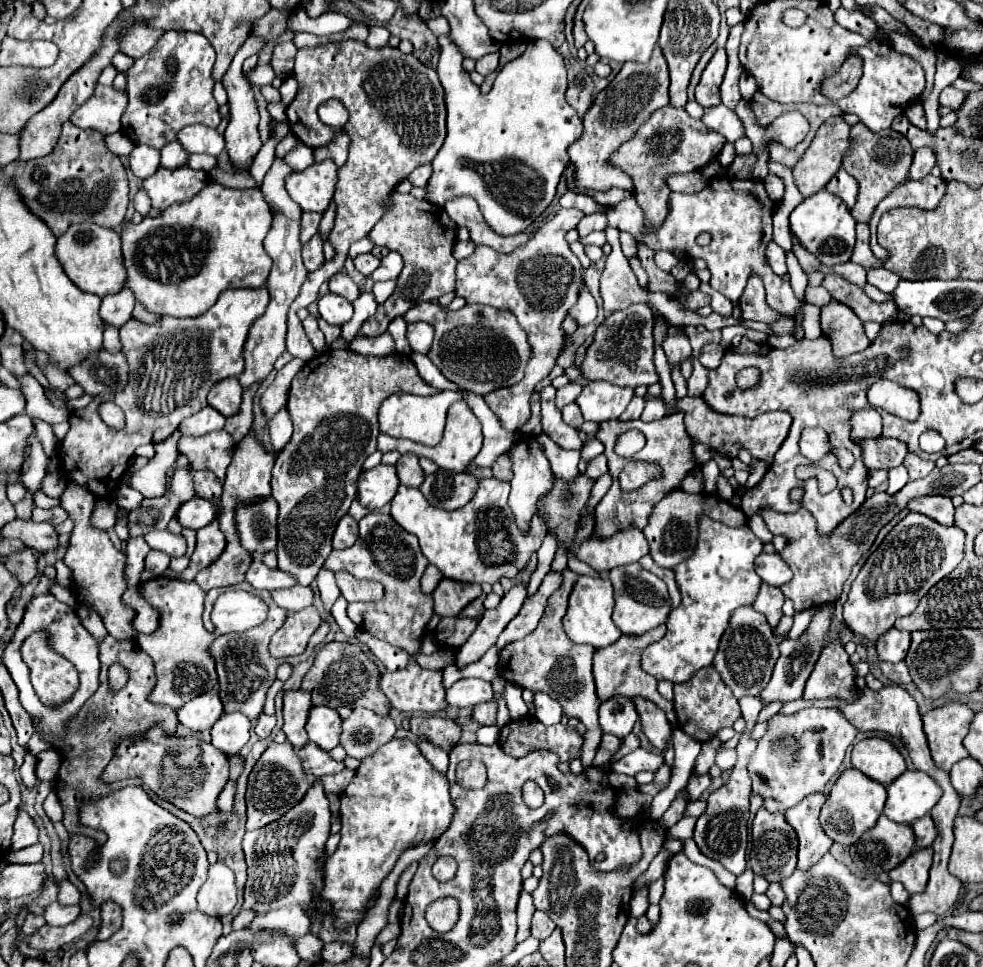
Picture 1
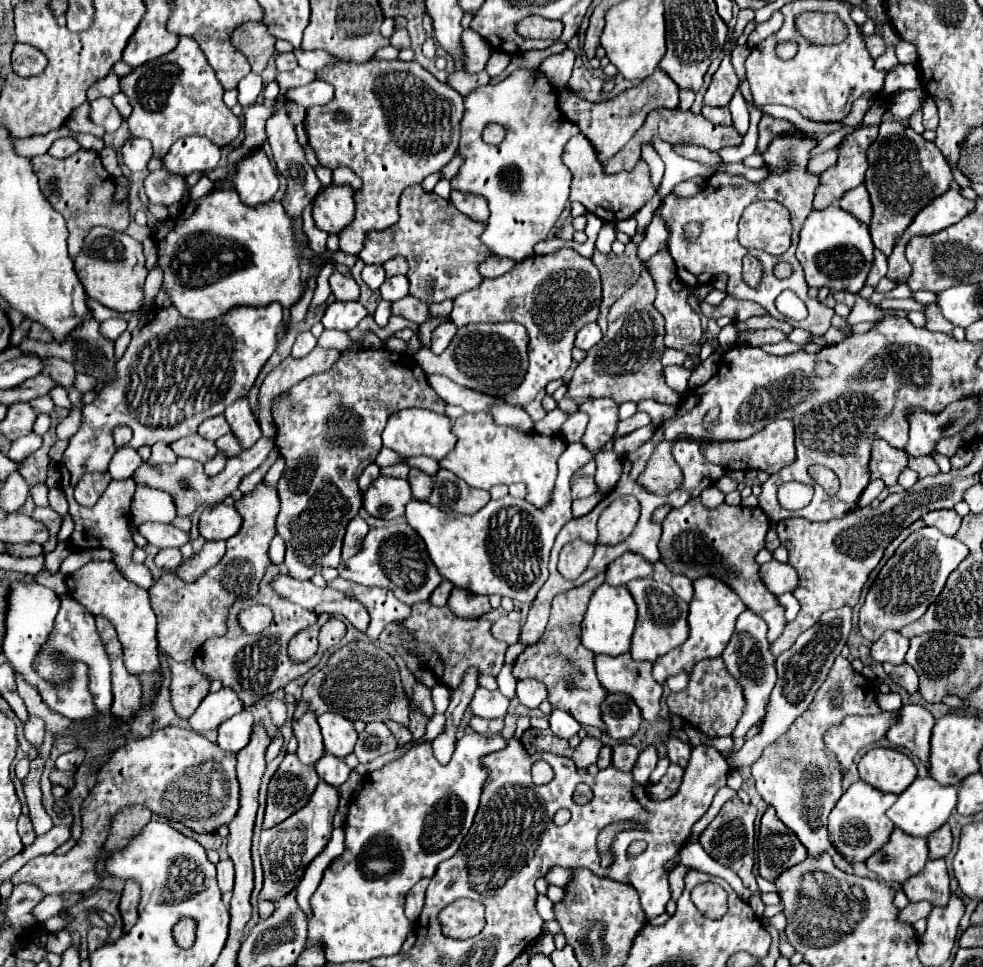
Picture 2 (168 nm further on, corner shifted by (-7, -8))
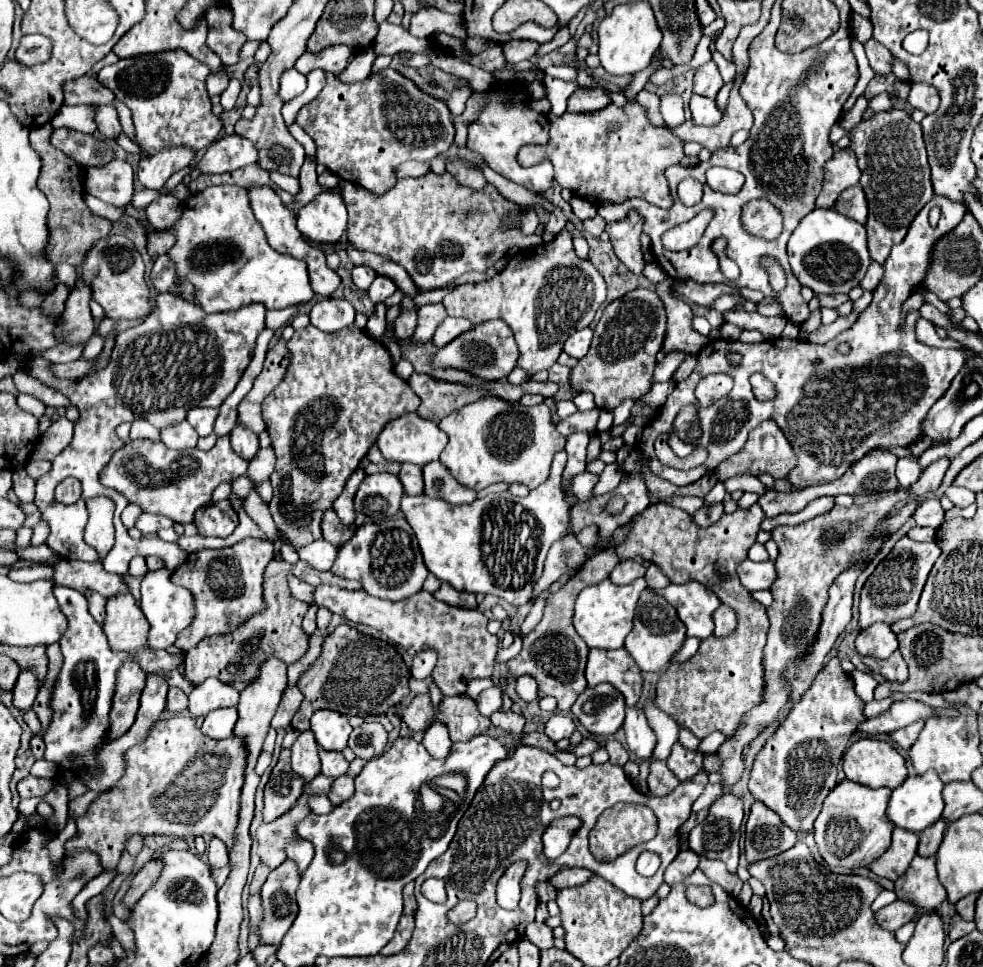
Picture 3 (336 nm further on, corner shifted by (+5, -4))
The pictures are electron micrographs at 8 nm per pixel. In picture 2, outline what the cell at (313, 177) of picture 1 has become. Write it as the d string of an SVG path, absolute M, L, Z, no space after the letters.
M326 186L314 198L312 216L316 226L328 234L338 234L342 228L346 228L354 218L352 194L354 190L348 190L348 186Z

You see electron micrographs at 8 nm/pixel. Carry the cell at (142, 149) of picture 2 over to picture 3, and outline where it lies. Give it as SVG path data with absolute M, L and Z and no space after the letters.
M114 102L110 104L92 104L96 108L96 126L106 138L116 138L122 132L122 126L118 122L118 112L114 108Z

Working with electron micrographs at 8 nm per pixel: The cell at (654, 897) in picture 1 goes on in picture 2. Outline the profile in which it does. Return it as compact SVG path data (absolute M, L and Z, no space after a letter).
M678 866L674 868L670 874L668 874L668 882L670 882L670 894L672 894L672 900L678 900L682 890L684 890L684 874L686 874L686 866Z

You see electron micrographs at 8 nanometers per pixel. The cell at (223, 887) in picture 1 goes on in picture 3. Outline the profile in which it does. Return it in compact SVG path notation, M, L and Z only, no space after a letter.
M212 838L208 844L208 862L212 870L224 868L228 864L228 850L224 846L224 842L220 842L220 838Z

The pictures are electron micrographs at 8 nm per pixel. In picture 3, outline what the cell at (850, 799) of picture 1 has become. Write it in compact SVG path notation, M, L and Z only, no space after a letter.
M842 780L824 800L824 806L814 822L814 840L818 852L830 866L860 868L870 866L890 846L894 824L886 816L886 804L892 790L866 788L862 784Z

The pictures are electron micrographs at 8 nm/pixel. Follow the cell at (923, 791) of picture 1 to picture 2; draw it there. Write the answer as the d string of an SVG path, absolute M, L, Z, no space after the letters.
M916 778L902 794L898 794L896 804L888 810L888 818L906 834L926 838L930 832L938 830L956 808L956 786L942 786L934 778Z

